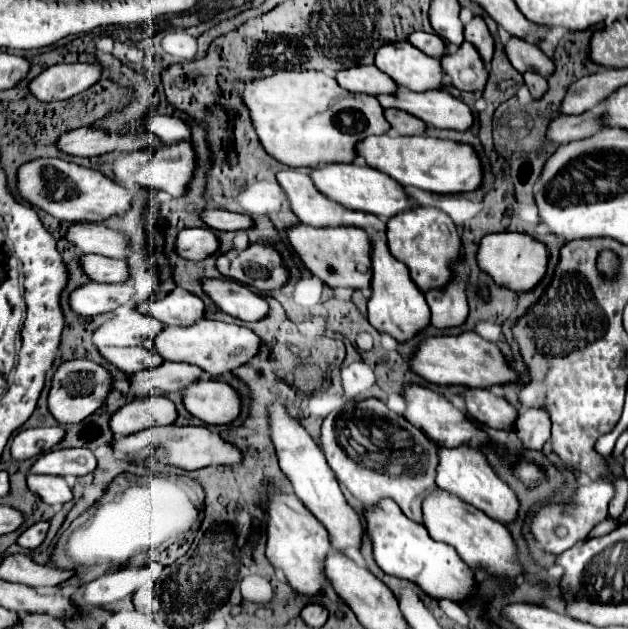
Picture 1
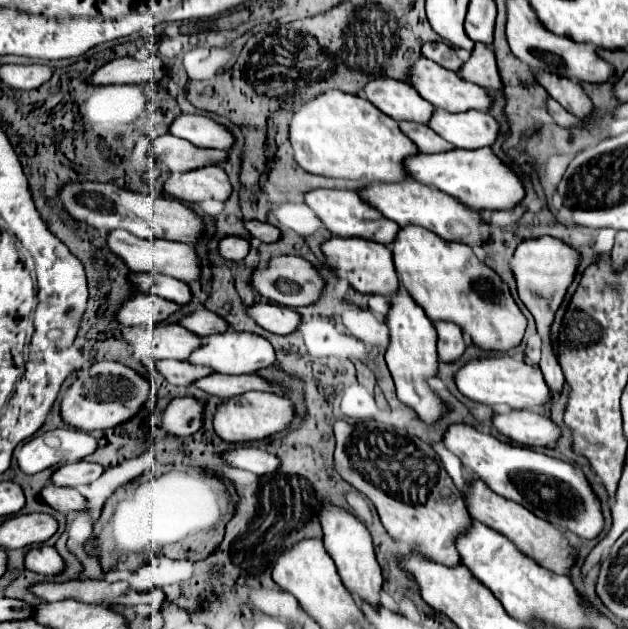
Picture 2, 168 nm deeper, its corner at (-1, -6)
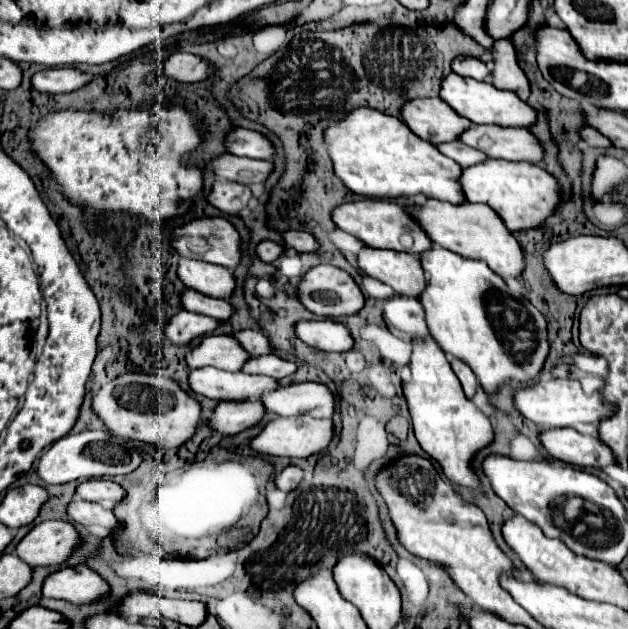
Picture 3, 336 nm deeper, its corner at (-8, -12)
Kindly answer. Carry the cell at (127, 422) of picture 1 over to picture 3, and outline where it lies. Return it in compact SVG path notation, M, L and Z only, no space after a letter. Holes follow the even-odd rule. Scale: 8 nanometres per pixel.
M220 402L214 410L212 426L222 434L238 434L254 428L266 416L264 404L254 402Z

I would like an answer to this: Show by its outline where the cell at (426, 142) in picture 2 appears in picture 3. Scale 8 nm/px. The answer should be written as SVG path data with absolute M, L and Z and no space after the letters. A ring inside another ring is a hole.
M456 140L456 142L440 144L438 150L440 150L444 156L456 160L462 168L468 168L468 166L472 166L472 164L480 164L480 160L488 160L486 154L480 154L476 148L470 148L470 146L466 146L464 142L458 142L458 140Z

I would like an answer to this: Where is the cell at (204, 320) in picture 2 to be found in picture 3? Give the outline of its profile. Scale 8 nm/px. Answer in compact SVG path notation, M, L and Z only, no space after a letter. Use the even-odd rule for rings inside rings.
M242 330L242 332L236 332L234 338L254 356L262 356L262 354L272 354L272 344L270 340L258 332L258 330Z

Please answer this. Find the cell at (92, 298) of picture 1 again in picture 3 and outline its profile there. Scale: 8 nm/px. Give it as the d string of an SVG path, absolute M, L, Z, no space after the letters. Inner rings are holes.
M182 310L182 312L172 316L172 320L168 322L164 332L166 332L168 340L172 340L174 344L188 346L192 340L212 334L218 326L220 326L220 322L210 318L210 316L202 316L202 314Z

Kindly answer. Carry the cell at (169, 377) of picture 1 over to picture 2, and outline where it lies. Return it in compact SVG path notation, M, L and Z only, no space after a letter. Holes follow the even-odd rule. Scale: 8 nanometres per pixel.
M209 374L207 378L199 378L197 382L193 382L195 388L219 396L219 398L231 398L231 396L239 396L243 392L249 390L263 390L263 392L275 392L281 394L279 388L267 384L263 378L255 376L255 374L243 374L243 376L227 376L227 374Z

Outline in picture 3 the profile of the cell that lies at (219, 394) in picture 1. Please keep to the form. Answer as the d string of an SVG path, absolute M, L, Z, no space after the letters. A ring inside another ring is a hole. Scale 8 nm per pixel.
M308 414L302 416L276 416L270 420L264 430L252 440L252 448L262 452L262 454L272 454L272 456L288 456L288 458L310 458L316 454L322 454L330 448L334 440L334 424L332 420L316 420Z

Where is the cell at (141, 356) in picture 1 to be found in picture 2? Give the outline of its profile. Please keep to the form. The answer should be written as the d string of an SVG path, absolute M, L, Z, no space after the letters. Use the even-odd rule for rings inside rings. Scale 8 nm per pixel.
M155 360L155 370L169 384L175 384L175 386L189 386L189 382L195 382L197 378L203 378L213 372L213 370L193 366L189 362L181 362L181 360Z

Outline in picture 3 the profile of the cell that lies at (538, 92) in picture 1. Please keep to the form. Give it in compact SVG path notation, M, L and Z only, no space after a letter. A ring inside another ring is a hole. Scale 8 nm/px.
M590 126L582 128L582 140L588 146L600 146L600 148L610 148L612 146L612 142L606 136L602 136L596 128L590 128Z

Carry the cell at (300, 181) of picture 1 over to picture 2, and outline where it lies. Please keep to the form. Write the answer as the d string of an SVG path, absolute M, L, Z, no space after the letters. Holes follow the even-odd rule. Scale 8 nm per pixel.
M323 188L309 190L305 194L305 204L317 214L317 218L325 224L325 228L333 236L357 236L357 238L365 238L365 240L373 240L373 242L389 246L395 240L397 232L399 232L399 226L395 222L387 220L377 210L367 206L351 190L323 190Z

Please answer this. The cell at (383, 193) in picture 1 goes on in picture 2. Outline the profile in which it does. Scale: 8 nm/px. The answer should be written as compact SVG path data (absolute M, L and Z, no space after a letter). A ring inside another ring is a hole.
M407 180L407 182L369 184L361 190L357 190L357 194L361 194L361 198L365 198L365 202L373 204L375 210L381 210L381 214L385 214L385 218L397 222L399 226L407 226L407 224L423 226L449 242L465 242L469 246L471 244L481 246L487 242L487 236L483 236L479 232L481 216L477 212L469 212L459 200L447 196L441 190L433 190L429 186L419 186L417 182Z

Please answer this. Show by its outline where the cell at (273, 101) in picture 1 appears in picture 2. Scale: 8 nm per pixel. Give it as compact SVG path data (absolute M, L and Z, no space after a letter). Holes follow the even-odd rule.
M329 88L301 104L289 120L293 160L309 174L347 178L363 184L399 182L405 178L403 158L417 154L417 146L399 130L397 122L361 96Z

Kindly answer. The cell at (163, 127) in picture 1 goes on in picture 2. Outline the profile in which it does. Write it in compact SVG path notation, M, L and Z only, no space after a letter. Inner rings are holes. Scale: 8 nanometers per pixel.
M181 114L171 122L169 132L177 138L185 138L187 142L191 142L197 148L227 150L233 142L233 136L225 130L225 126L217 124L215 120L211 120L207 116Z

